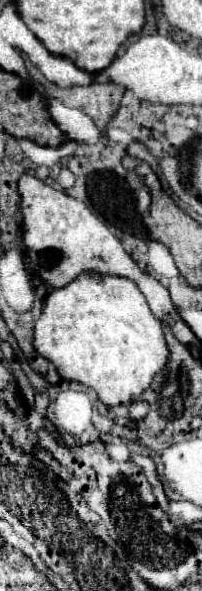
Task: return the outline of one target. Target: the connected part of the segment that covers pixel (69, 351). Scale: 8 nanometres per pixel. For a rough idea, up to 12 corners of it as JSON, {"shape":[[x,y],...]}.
{"shape":[[83,274],[45,298],[33,346],[129,404],[169,362],[137,284]]}

